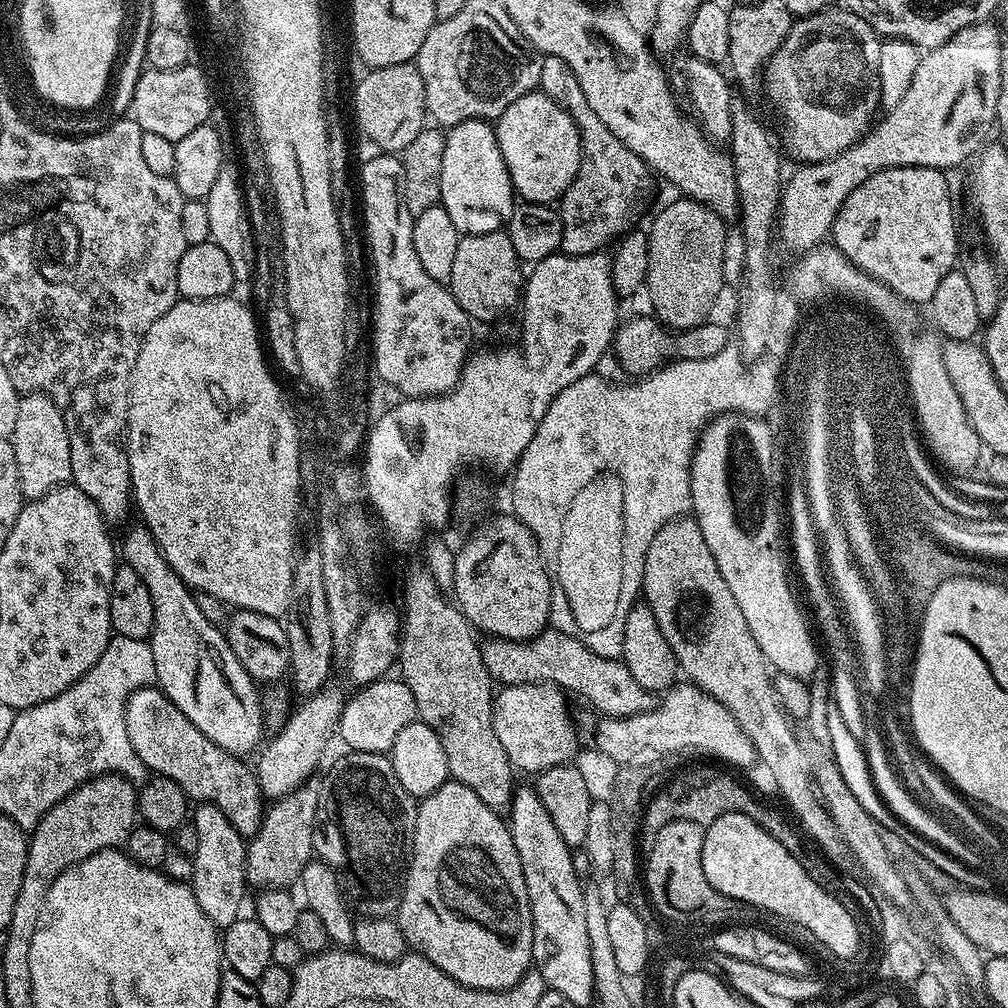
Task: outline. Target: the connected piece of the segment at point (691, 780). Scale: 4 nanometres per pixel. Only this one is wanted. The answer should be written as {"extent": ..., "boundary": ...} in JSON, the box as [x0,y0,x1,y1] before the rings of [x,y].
{"extent":[642,768,861,912],"boundary":[[[692,768],[689,772],[674,777],[653,800],[651,797],[647,801],[642,817],[642,836],[647,843],[651,843],[658,834],[658,830],[662,830],[662,826],[666,826],[666,822],[685,820],[707,826],[713,824],[718,818],[722,818],[722,814],[731,812],[741,812],[754,822],[758,822],[758,826],[762,826],[762,830],[766,830],[775,840],[782,842],[782,846],[786,846],[786,850],[790,850],[790,854],[794,854],[794,858],[798,858],[798,862],[802,862],[806,874],[810,874],[810,878],[814,878],[814,882],[818,882],[825,890],[839,898],[842,906],[852,908],[852,912],[856,912],[861,901],[857,897],[852,897],[840,885],[839,878],[832,873],[832,868],[826,861],[819,860],[812,852],[804,852],[804,844],[800,841],[801,833],[795,827],[792,829],[774,809],[759,804],[734,777],[727,776],[726,773],[719,772],[716,768]]]}

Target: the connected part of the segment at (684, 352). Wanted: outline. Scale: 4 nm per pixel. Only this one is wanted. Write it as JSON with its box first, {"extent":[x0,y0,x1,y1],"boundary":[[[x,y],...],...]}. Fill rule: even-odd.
{"extent":[613,316,728,376],"boundary":[[[642,316],[628,321],[626,324],[621,323],[616,331],[616,337],[613,345],[618,350],[618,358],[621,366],[633,376],[644,376],[650,374],[667,363],[670,359],[688,359],[694,358],[712,358],[718,353],[725,351],[728,347],[728,330],[715,320],[707,320],[694,328],[683,329],[680,333],[672,332],[666,329],[660,322],[653,317]]]}

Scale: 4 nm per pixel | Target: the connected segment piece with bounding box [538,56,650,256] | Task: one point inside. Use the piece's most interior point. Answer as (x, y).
(599, 206)

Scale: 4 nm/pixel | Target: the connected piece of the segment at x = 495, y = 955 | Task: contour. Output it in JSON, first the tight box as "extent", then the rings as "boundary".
{"extent":[398,782,534,992],"boundary":[[[449,782],[434,790],[434,794],[425,796],[419,801],[416,809],[412,860],[408,863],[408,877],[404,883],[404,893],[398,909],[398,923],[413,953],[425,956],[443,975],[454,978],[467,988],[491,992],[513,988],[533,967],[534,926],[530,914],[530,894],[526,894],[526,878],[522,878],[522,862],[518,862],[518,850],[514,846],[512,831],[508,829],[505,817],[490,810],[490,806],[486,806],[486,802],[482,802],[482,798],[478,798],[478,794],[470,790],[470,786]]]}

